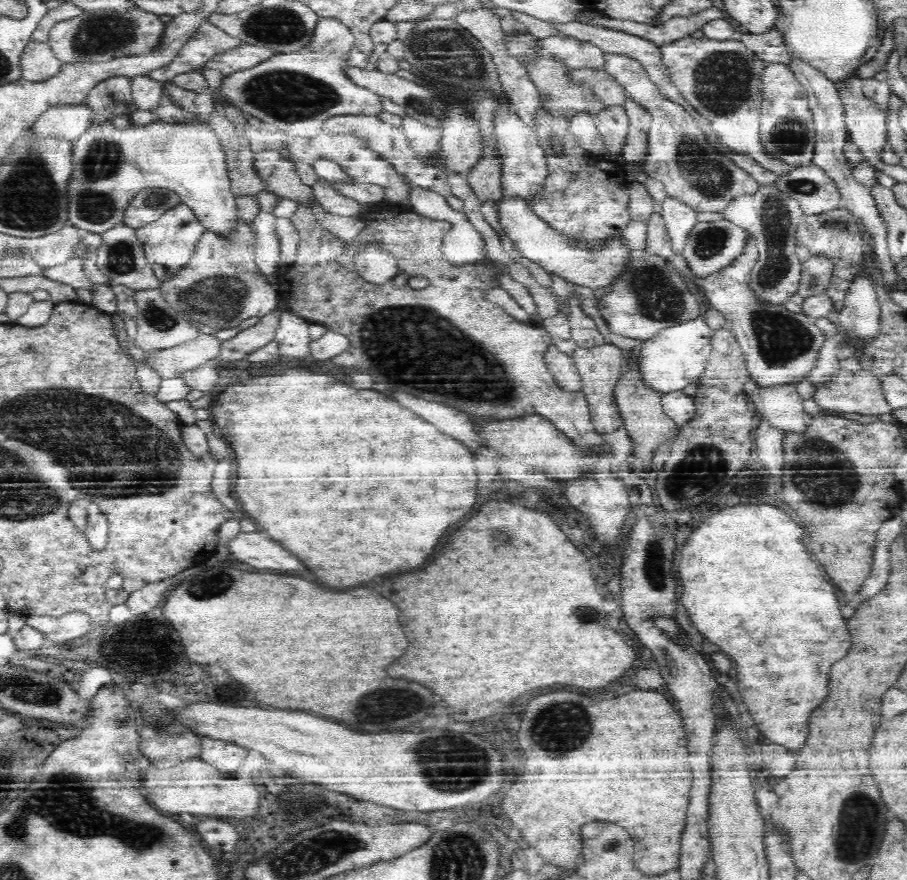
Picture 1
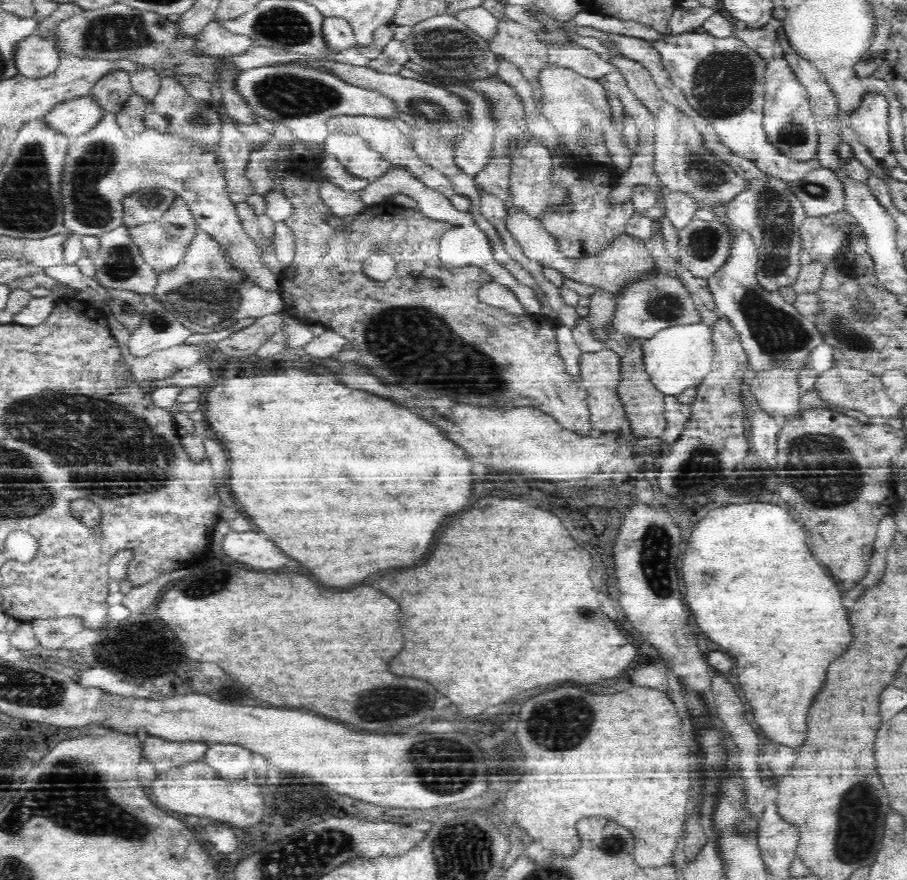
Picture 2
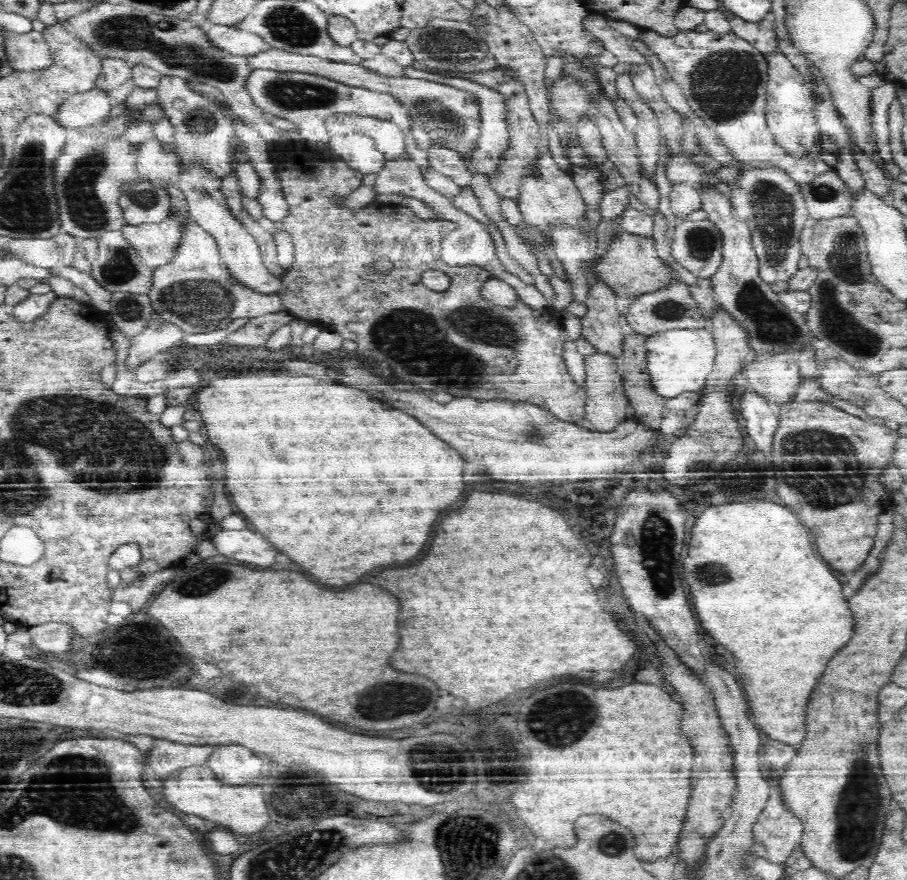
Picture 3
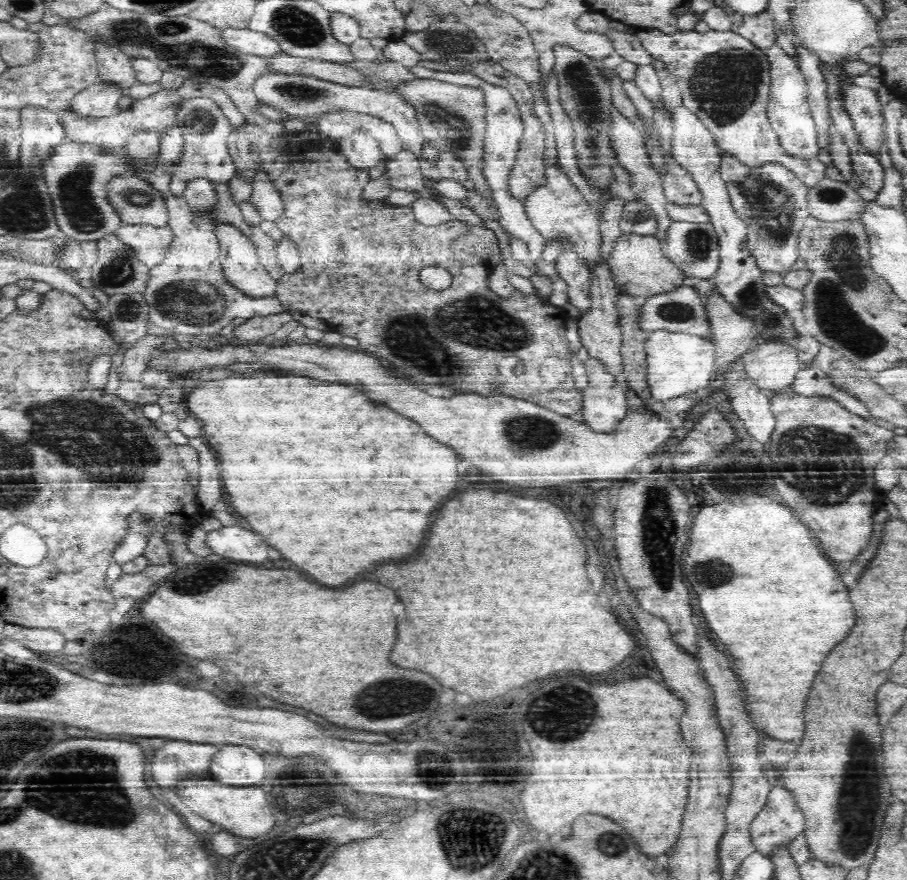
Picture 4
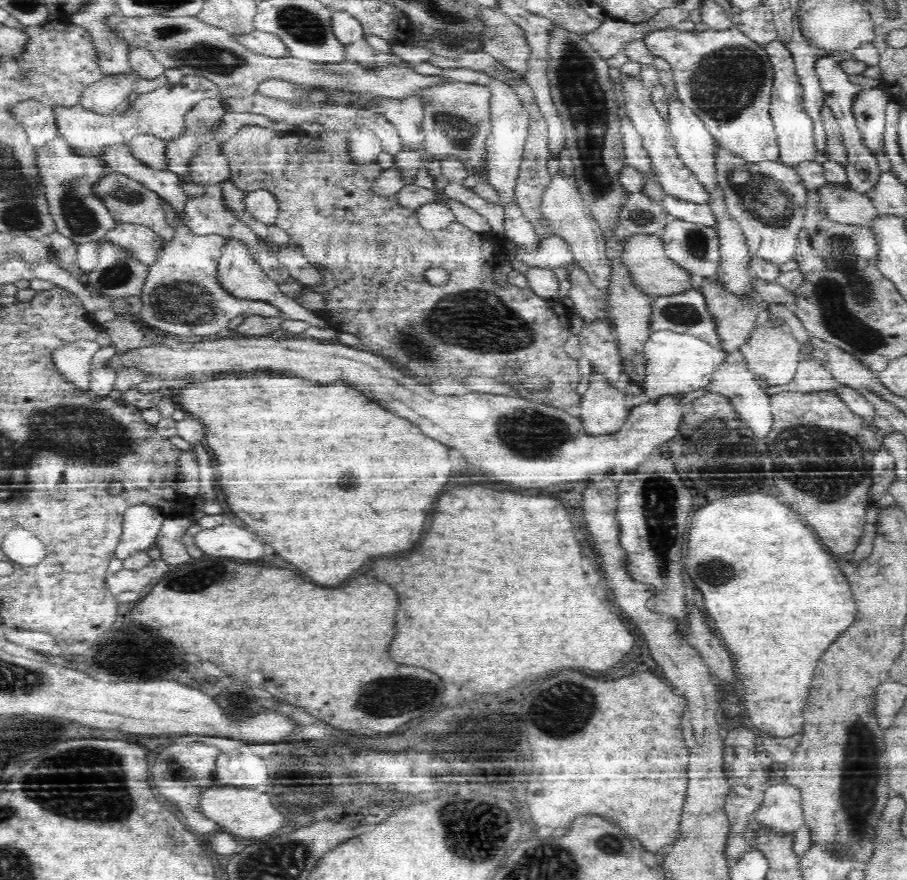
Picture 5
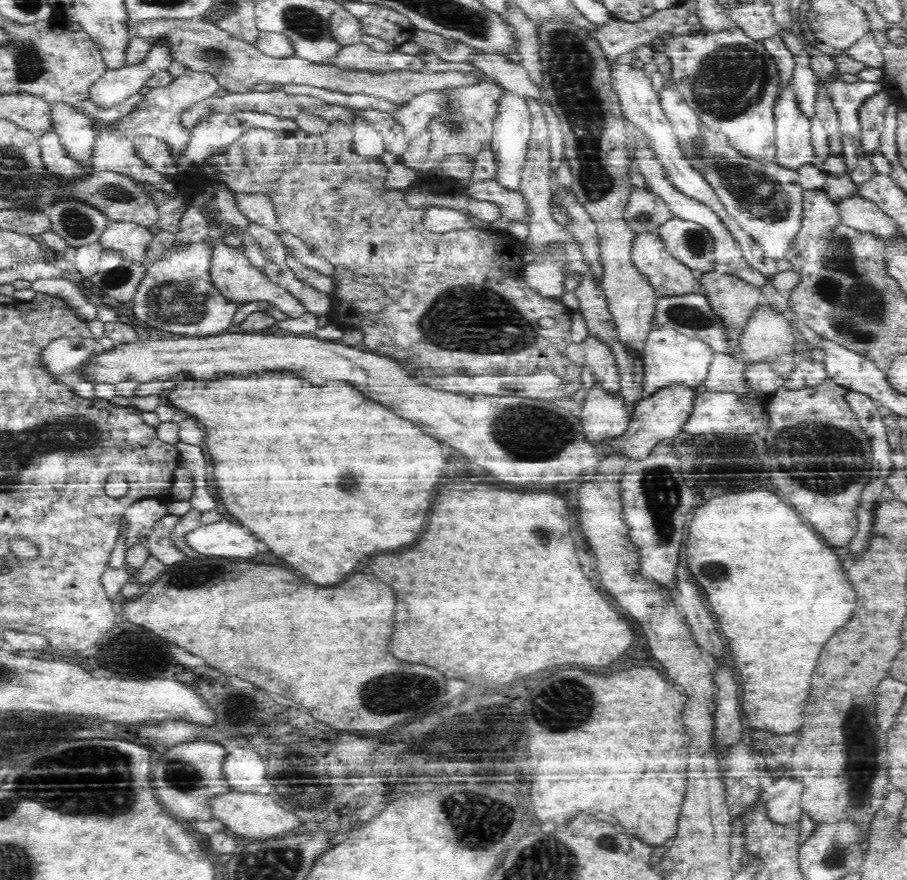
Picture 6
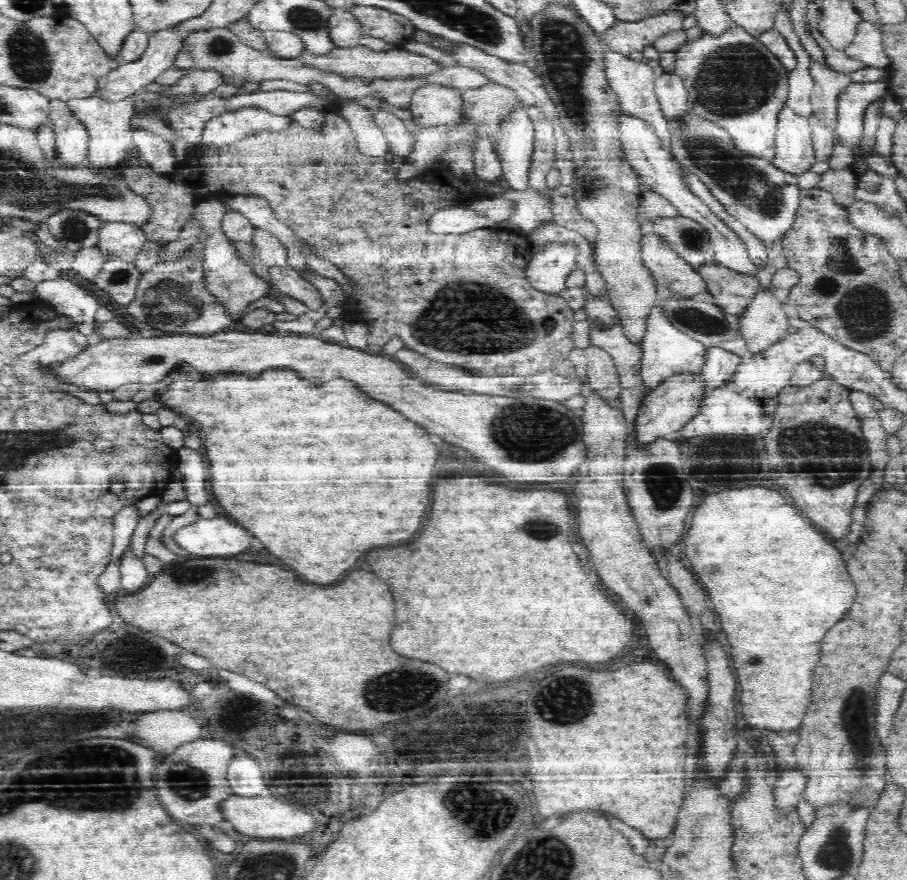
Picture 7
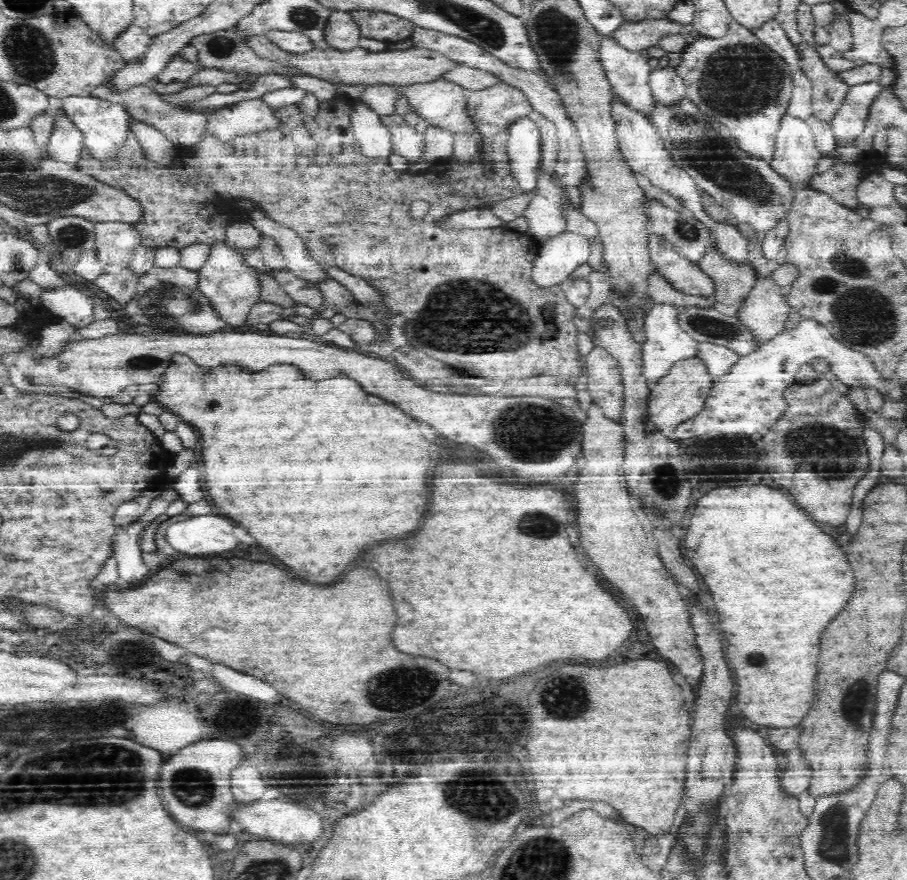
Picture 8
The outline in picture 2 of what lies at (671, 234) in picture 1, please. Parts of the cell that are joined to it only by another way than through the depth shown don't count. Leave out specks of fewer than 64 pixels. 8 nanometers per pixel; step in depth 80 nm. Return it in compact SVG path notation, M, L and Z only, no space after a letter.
M674 190L665 198L665 215L677 228L688 226L693 219L694 213L702 208L700 201L692 196L692 192L687 190Z

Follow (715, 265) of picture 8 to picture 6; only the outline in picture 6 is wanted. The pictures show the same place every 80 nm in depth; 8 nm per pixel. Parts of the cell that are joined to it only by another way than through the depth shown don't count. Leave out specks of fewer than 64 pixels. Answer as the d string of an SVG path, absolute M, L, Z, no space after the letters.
M714 267L702 272L699 281L702 290L708 293L712 309L729 326L730 335L737 332L740 338L748 316L762 301L760 286L734 274L720 274Z

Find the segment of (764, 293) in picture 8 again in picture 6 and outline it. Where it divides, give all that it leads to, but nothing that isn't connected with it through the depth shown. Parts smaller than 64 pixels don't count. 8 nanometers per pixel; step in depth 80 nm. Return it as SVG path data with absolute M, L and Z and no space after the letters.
M763 300L748 316L738 340L746 359L774 358L776 372L788 375L797 361L790 353L795 342L791 322Z

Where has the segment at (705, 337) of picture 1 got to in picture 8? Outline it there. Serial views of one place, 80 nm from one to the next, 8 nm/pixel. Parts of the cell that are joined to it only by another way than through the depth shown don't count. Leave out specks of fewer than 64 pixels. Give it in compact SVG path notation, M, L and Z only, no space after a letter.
M660 304L652 308L645 316L640 338L643 373L649 384L654 384L662 376L668 374L670 366L676 360L686 356L696 356L696 342L681 326L679 321L681 310L670 304Z

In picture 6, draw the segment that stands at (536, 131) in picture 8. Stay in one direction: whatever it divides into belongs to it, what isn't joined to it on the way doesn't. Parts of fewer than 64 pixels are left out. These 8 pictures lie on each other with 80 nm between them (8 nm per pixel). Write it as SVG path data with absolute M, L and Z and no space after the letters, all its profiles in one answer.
M506 93L501 100L498 116L494 121L491 148L496 156L497 175L495 181L508 189L521 189L524 165L527 161L530 139L533 133L533 124L527 108L527 103L515 94Z

